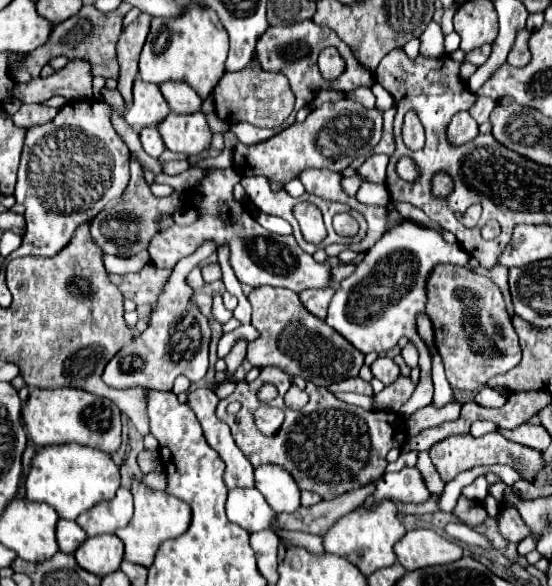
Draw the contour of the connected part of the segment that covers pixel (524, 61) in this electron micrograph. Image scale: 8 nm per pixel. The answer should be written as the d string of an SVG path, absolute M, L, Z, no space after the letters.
M526 27L516 33L516 41L514 41L514 45L508 53L508 63L510 65L523 68L530 63L532 55L530 55L530 49L528 49L528 39L530 39L530 31Z

